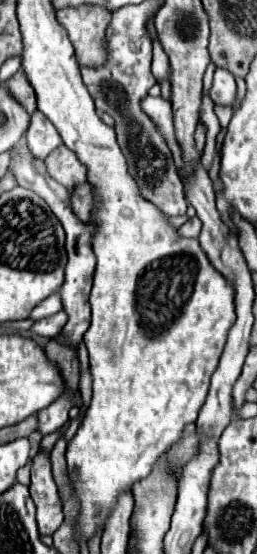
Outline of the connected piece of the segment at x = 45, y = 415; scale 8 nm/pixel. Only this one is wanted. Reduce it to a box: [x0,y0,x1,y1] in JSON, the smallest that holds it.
[38,398,74,434]

